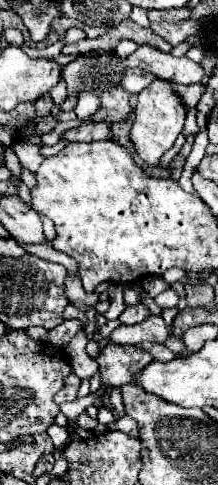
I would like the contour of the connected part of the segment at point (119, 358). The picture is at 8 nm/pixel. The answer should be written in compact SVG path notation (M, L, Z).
M109 342L97 358L101 382L105 382L107 388L131 384L131 376L135 376L135 372L141 372L151 360L153 356L141 346L119 346Z

